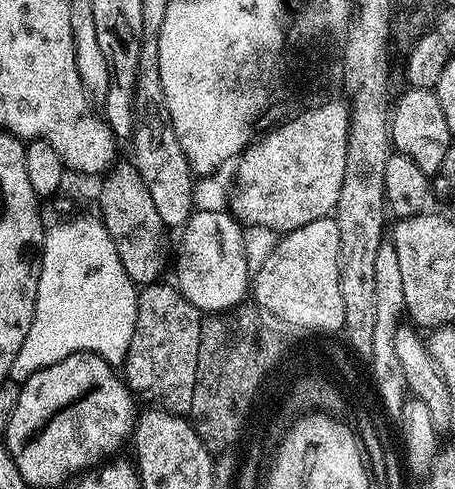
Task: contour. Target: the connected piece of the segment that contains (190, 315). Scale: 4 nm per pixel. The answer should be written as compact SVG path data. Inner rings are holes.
M159 280L139 289L136 332L132 332L132 344L128 344L124 381L139 399L147 398L150 401L147 403L175 414L177 410L186 410L190 403L200 328L192 328L197 308L183 296L177 285L165 286L164 283ZM184 324L188 326L186 332L182 330Z

